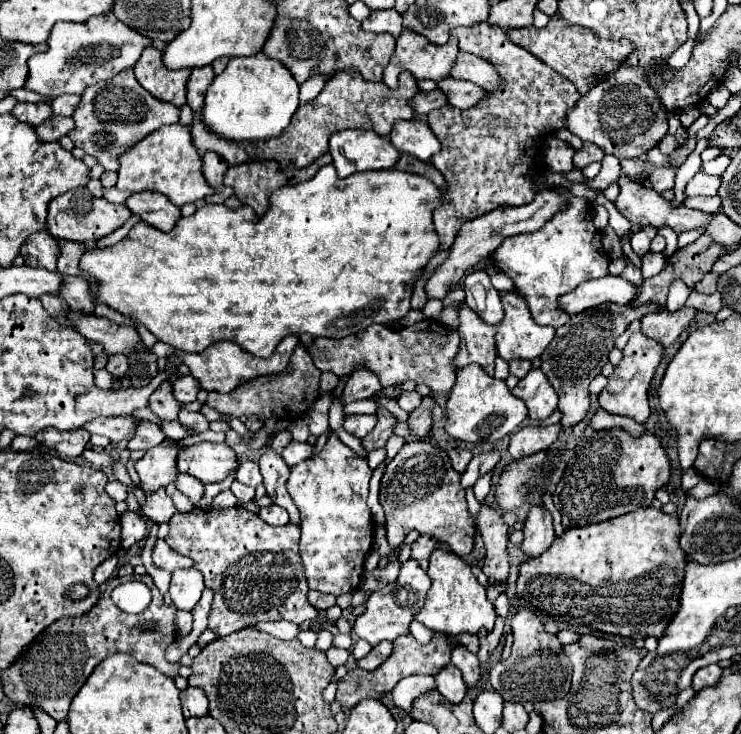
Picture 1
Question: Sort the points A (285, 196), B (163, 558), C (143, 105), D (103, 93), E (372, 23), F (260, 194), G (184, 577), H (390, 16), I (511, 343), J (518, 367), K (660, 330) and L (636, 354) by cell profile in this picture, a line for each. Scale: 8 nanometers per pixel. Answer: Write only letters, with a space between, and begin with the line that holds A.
A
B
C D
E H
F
G
I
J
K
L

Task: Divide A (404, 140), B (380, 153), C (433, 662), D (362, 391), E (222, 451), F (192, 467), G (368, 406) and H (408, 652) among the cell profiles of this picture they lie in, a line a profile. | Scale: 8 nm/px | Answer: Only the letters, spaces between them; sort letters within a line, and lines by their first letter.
A
B
C H
D
E F
G

